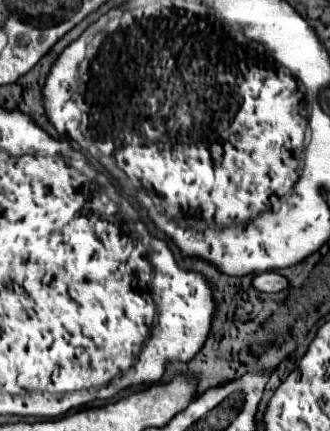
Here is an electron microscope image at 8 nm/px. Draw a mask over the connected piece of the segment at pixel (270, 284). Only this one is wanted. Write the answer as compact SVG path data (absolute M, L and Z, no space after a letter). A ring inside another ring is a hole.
M273 271L263 273L263 275L255 275L251 283L257 291L265 291L265 293L277 293L277 291L287 289L287 279L273 273Z

